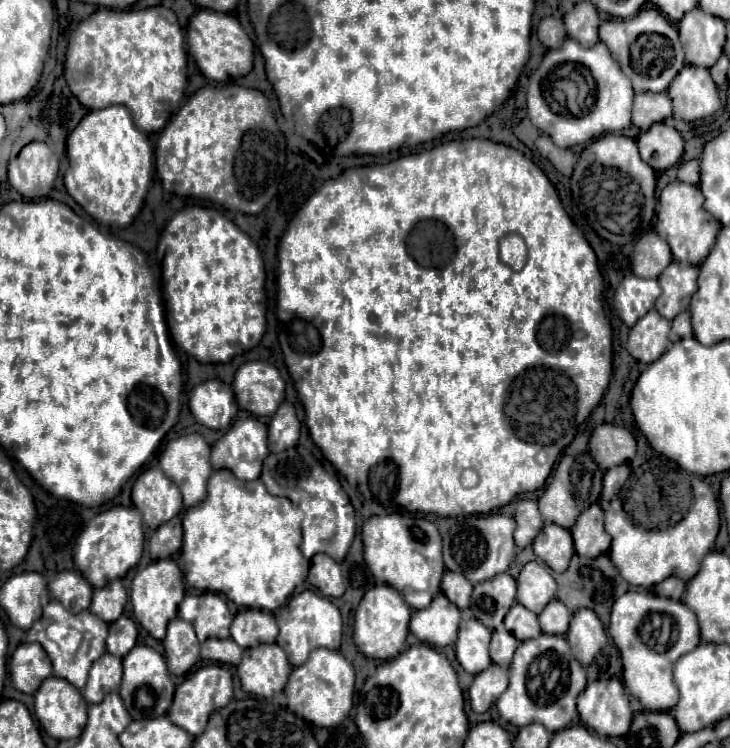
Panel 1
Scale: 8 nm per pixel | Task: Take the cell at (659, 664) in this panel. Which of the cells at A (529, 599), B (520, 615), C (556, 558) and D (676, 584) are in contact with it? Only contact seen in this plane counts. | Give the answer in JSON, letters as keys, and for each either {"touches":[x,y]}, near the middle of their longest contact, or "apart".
{"A":"apart","B":"apart","C":"apart","D":{"touches":[664,596]}}

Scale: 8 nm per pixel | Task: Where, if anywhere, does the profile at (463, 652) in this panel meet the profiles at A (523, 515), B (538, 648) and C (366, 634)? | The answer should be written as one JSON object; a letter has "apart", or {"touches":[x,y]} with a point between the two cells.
{"A":"apart","B":"apart","C":"apart"}

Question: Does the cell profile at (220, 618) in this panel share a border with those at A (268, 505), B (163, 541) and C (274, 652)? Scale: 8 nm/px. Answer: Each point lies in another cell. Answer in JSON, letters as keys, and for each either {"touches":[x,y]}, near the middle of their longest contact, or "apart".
{"A":{"touches":[213,592]},"B":"apart","C":"apart"}

